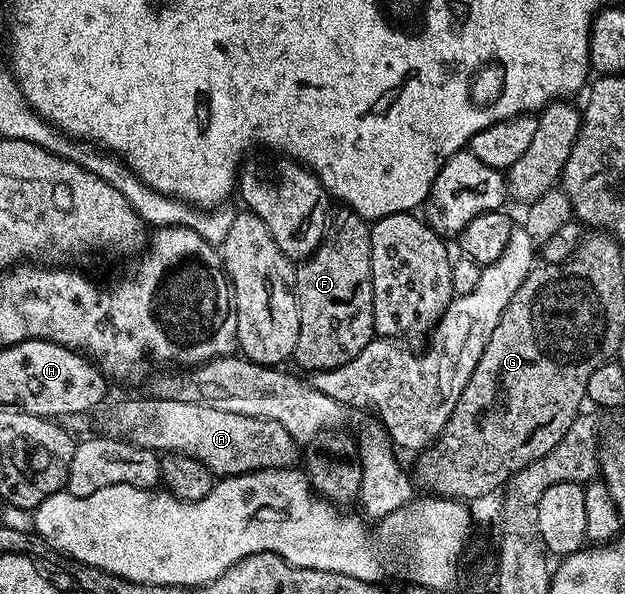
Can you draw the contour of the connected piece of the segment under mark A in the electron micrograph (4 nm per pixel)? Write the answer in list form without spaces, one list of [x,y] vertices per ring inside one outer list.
[[[142,398],[127,399],[112,409],[110,434],[114,438],[156,453],[188,455],[206,465],[215,477],[285,469],[300,462],[300,444],[277,421],[224,413],[193,401]]]

